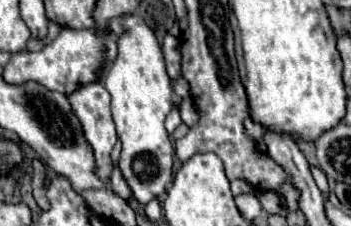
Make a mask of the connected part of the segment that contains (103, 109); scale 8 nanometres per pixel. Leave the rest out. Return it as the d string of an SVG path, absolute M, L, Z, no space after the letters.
M93 81L87 85L81 85L69 95L69 103L83 123L83 131L87 135L87 141L93 147L95 161L99 167L99 177L103 181L109 181L111 175L111 149L117 143L117 131L109 109L109 91L103 87L101 81Z

